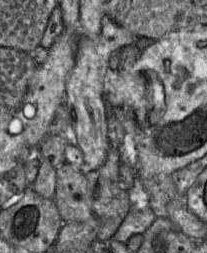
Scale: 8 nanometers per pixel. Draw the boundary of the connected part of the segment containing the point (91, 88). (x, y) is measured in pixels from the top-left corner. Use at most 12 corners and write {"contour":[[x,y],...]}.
{"contour":[[109,16],[81,37],[65,104],[81,171],[101,167],[110,142],[103,100],[112,52],[138,38]]}

